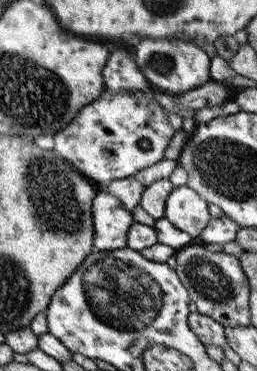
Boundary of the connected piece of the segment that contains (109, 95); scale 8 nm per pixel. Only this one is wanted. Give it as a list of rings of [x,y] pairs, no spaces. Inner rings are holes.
[[[148,87],[134,92],[112,92],[103,89],[97,99],[84,105],[64,128],[53,133],[52,150],[91,183],[104,186],[111,180],[133,176],[140,169],[163,158],[165,148],[174,133],[167,122],[167,113],[152,97],[153,93]]]

